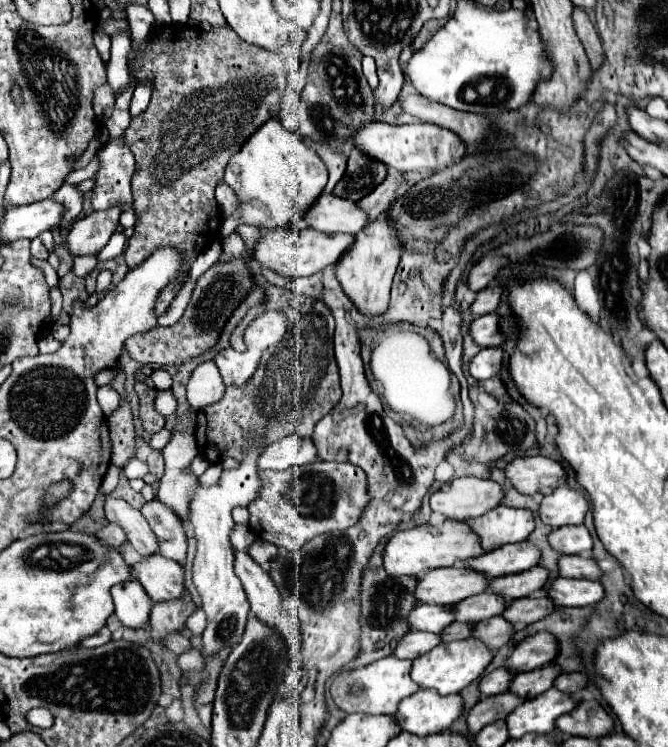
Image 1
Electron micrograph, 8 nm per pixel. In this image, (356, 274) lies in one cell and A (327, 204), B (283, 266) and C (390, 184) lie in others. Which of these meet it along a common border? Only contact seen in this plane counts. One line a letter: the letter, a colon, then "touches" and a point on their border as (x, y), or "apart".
A: touches (361, 230)
B: touches (346, 251)
C: touches (378, 217)

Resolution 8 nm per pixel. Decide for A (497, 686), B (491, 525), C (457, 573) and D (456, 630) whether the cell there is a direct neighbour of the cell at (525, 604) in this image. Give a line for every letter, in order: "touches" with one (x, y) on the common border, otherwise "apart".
A: apart
B: apart
C: apart
D: apart

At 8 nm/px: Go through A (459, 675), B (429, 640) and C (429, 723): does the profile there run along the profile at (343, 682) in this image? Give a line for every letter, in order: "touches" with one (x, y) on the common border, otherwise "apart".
A: touches (411, 676)
B: touches (402, 658)
C: touches (405, 698)

